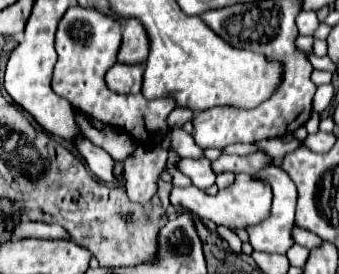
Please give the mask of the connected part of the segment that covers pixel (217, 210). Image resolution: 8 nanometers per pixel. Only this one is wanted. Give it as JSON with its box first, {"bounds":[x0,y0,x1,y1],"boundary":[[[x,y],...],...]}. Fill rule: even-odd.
{"bounds":[169,173,271,229],"boundary":[[[239,173],[235,183],[229,189],[221,189],[215,197],[203,193],[197,187],[173,187],[169,193],[169,201],[177,211],[193,211],[199,217],[211,219],[217,225],[225,225],[229,229],[233,227],[249,227],[249,225],[257,225],[259,221],[265,221],[269,217],[269,209],[271,209],[271,187],[267,183],[255,181],[251,175],[247,173]]]}

